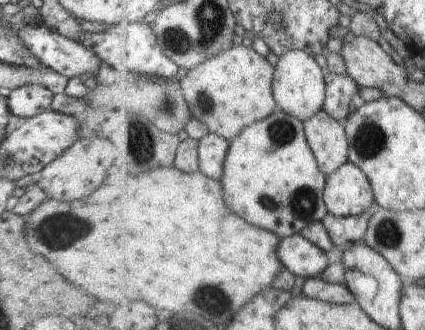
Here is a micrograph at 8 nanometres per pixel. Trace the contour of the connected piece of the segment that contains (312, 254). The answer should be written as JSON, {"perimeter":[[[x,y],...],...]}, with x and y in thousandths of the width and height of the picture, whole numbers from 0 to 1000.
{"perimeter":[[[713,703],[666,721],[659,788],[708,848],[753,836],[779,800],[779,776]]]}

